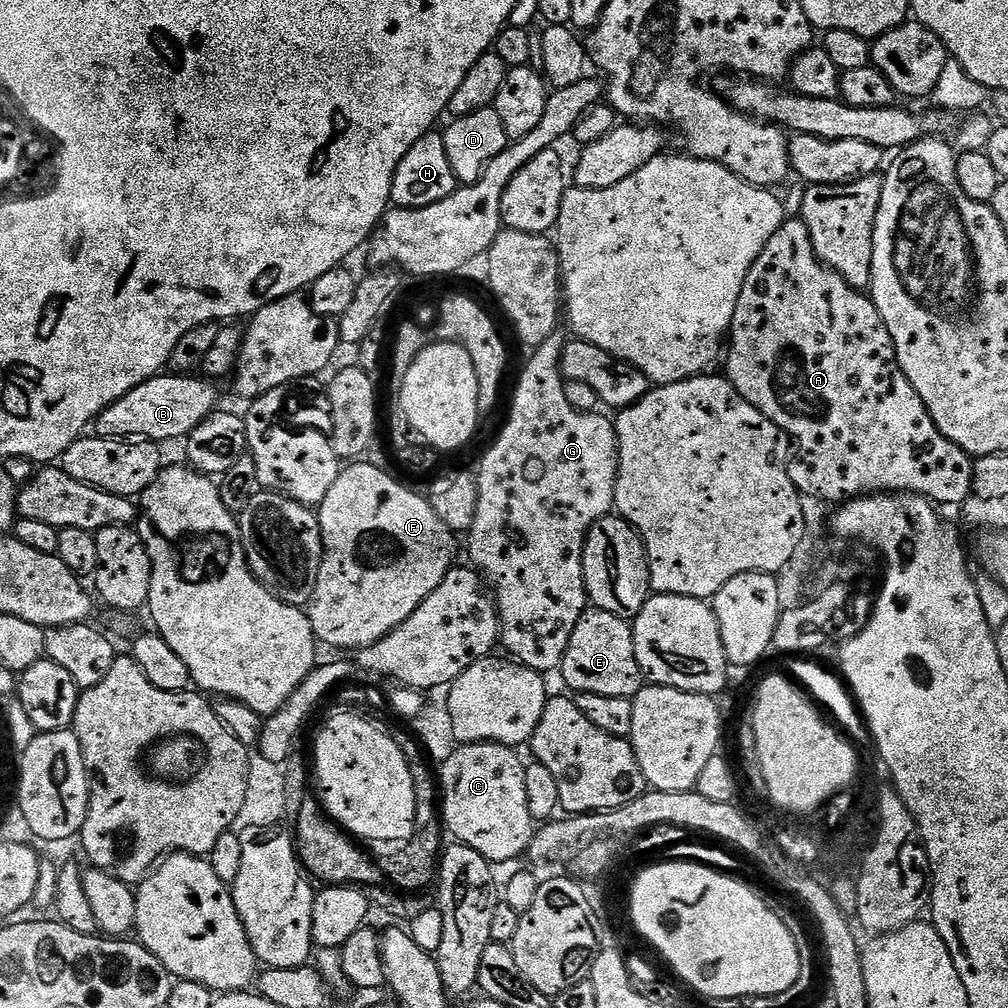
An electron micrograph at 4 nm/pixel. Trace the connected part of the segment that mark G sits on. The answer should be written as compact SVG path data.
M553 334L546 338L531 353L532 356L524 364L520 377L516 380L516 393L512 396L512 409L508 412L508 421L500 432L500 437L492 444L492 449L484 456L480 464L480 472L476 476L478 486L478 510L474 514L474 522L468 527L466 539L468 539L468 560L475 571L479 572L486 581L491 595L496 602L496 610L500 614L500 644L505 648L507 655L513 661L525 664L541 674L555 673L560 667L566 654L566 646L570 646L570 634L574 634L574 626L578 626L578 618L589 607L588 591L584 585L584 543L588 537L588 531L603 516L613 511L616 502L616 475L620 469L620 447L616 441L616 425L611 419L600 416L599 411L579 412L570 406L566 398L566 383L564 375L560 373L560 358L566 343L565 337Z

